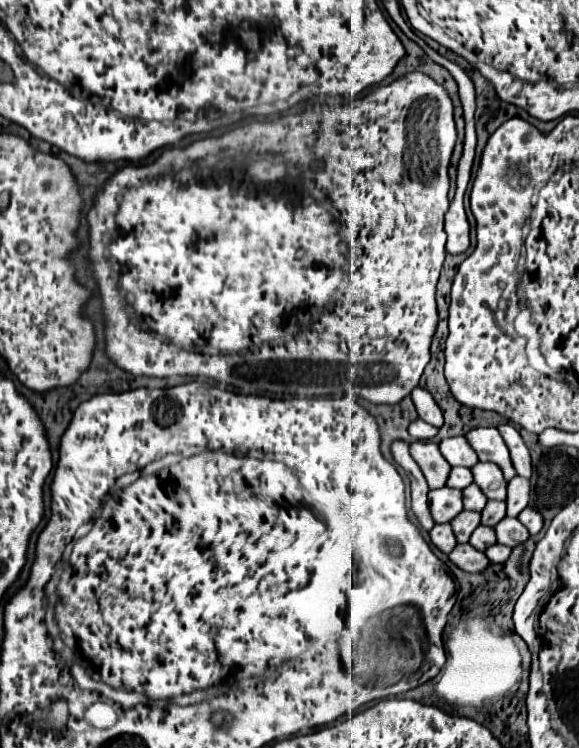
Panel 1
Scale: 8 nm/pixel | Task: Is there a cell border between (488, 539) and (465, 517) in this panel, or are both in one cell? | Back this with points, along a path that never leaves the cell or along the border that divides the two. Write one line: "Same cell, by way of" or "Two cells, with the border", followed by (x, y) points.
Two cells, with the border (469, 542), (469, 539), (471, 538), (473, 531), (475, 531), (475, 529), (477, 529), (477, 527), (479, 527), (479, 525), (481, 524)

